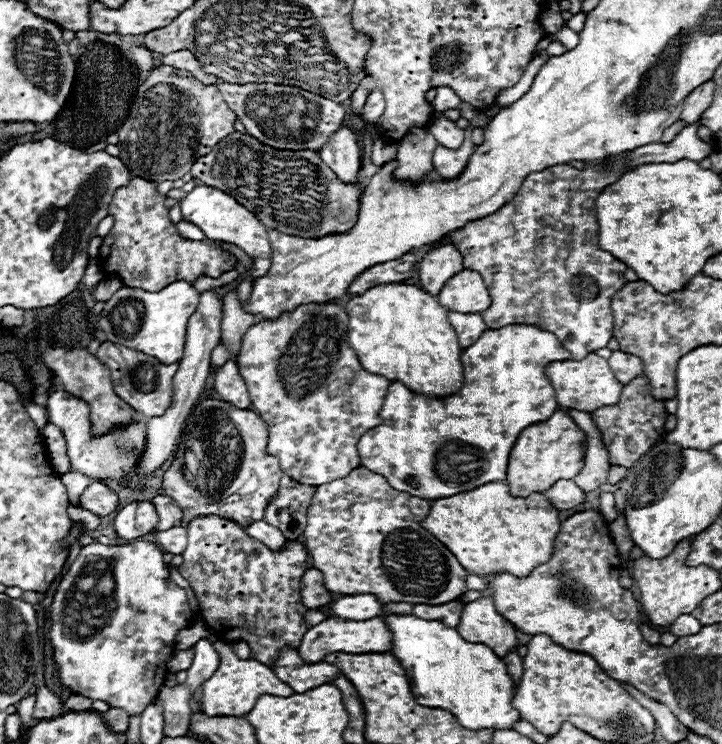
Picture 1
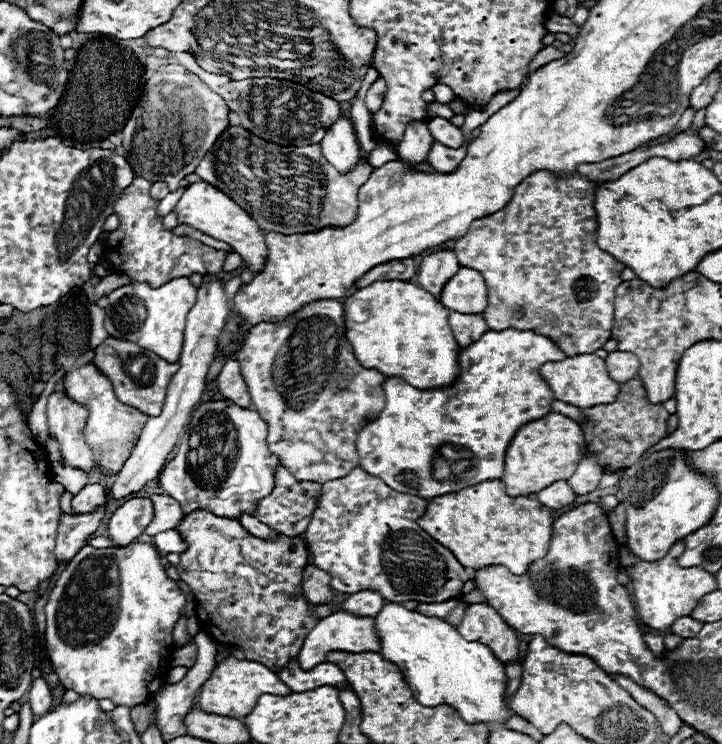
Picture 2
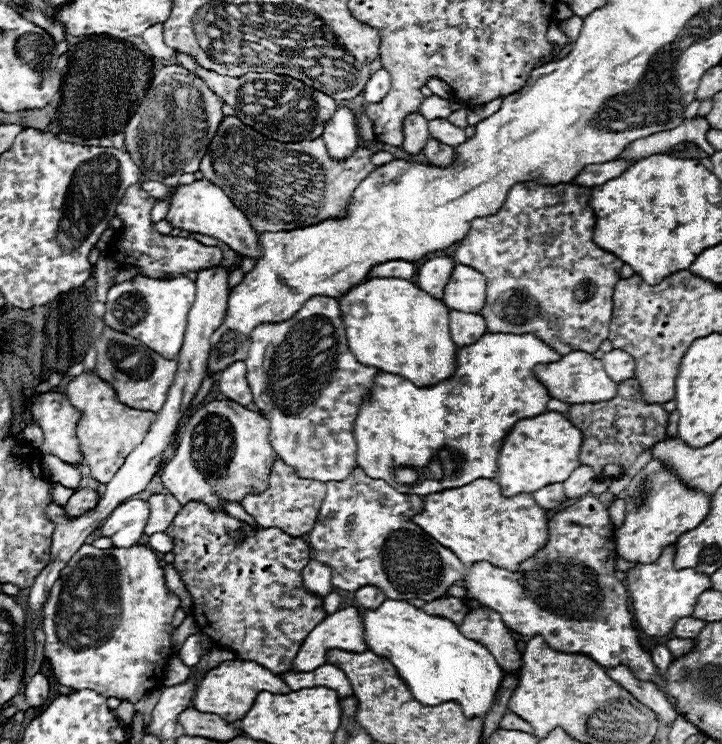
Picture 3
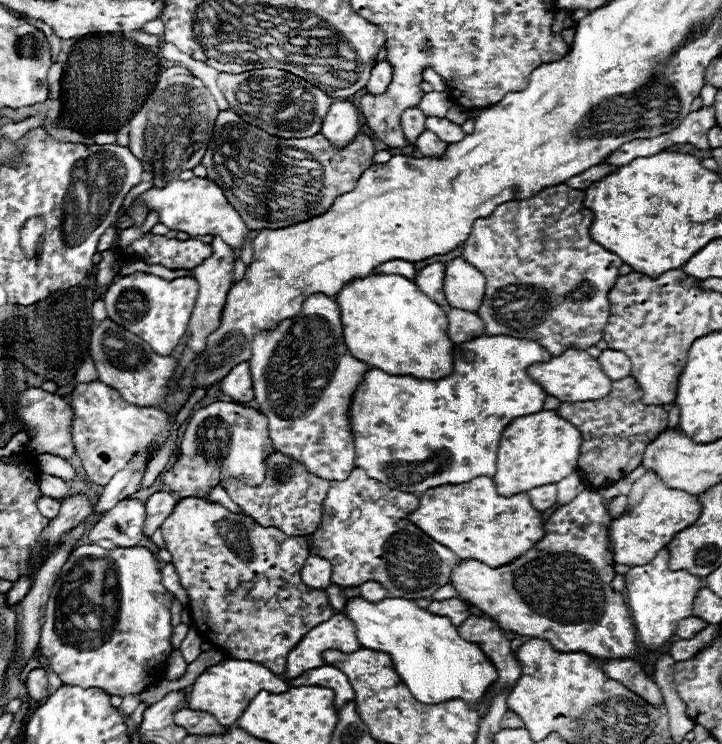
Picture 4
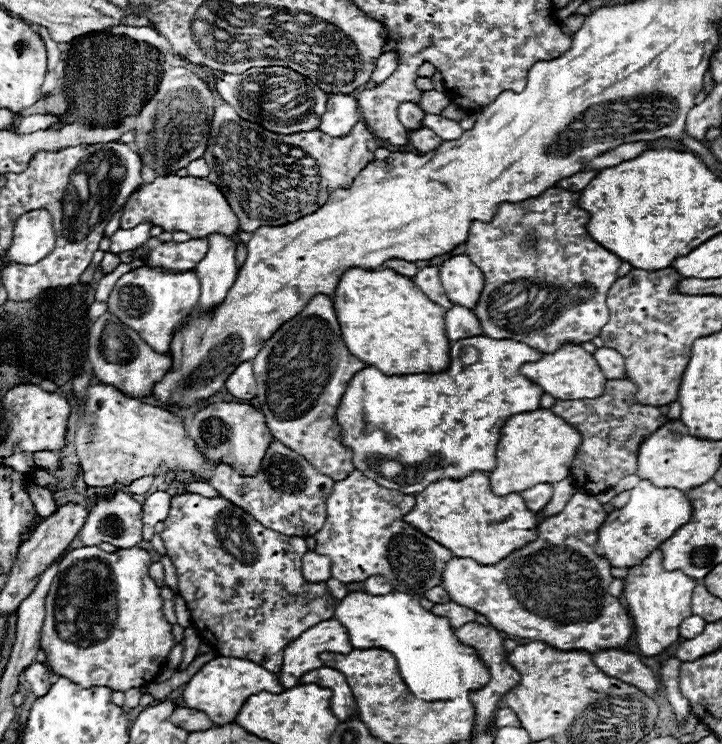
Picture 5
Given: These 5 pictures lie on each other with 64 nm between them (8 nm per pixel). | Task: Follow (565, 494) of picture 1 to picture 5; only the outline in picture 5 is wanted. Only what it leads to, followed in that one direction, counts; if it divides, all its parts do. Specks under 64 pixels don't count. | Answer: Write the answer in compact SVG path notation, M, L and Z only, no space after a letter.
M536 484L524 490L522 496L528 500L528 508L532 508L532 512L540 512L552 498L552 484Z

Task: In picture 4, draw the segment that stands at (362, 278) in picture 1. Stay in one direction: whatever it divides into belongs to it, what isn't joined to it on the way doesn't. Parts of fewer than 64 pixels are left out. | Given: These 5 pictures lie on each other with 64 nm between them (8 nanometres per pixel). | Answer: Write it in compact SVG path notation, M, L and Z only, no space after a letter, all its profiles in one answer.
M390 260L390 262L384 262L374 272L376 274L398 274L398 276L404 276L404 278L410 278L410 280L416 276L414 264L412 262L406 262L406 260Z

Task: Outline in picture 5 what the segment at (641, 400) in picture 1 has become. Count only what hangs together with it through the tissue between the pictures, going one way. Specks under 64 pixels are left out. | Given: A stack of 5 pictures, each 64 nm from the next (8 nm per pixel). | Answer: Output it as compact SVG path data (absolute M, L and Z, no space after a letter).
M628 378L608 380L608 392L596 400L558 400L552 406L552 412L572 424L582 432L584 442L578 448L578 454L572 462L572 476L584 492L604 492L618 484L628 474L634 474L638 468L638 450L644 438L656 432L668 418L660 412L658 406L642 406L636 402L636 384Z

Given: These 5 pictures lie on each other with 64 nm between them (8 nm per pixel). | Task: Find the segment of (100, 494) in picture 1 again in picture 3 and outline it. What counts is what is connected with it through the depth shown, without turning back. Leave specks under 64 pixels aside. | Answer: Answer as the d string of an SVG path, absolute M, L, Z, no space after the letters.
M80 488L80 490L76 490L72 494L72 498L68 500L68 504L64 506L64 512L68 516L82 516L84 512L92 510L98 504L98 500L100 500L100 496L98 496L96 490L92 490L92 488Z

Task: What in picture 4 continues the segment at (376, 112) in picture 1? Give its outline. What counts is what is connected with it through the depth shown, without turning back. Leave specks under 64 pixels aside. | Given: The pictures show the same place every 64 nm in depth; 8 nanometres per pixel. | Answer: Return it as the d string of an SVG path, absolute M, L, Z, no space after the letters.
M378 62L372 68L370 80L366 84L368 94L384 94L386 88L388 88L388 84L390 84L390 78L392 78L392 66L388 62Z

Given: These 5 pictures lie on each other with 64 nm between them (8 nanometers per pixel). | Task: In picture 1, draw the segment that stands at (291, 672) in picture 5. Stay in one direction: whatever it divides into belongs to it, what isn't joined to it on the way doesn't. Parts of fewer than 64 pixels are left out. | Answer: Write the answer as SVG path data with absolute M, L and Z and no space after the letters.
M376 616L372 620L336 620L336 618L326 618L324 622L312 626L302 642L300 642L300 656L304 656L304 660L308 660L308 664L320 662L326 654L332 652L344 652L344 654L384 654L392 650L392 632L386 626L386 622Z

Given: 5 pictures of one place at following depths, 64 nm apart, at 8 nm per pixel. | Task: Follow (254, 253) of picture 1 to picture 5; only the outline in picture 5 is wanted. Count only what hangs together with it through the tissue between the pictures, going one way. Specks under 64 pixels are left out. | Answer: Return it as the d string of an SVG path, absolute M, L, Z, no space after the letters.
M176 174L158 176L152 184L144 184L140 190L136 190L124 206L120 228L130 230L146 220L150 220L154 226L162 226L166 232L186 232L192 238L206 238L208 234L216 232L236 236L240 230L236 214L216 184L208 182L206 178L180 178Z

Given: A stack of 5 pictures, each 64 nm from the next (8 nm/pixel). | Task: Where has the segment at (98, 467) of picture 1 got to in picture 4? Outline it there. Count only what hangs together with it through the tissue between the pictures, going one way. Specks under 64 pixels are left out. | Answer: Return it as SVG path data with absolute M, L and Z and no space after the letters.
M28 388L18 398L18 416L24 420L26 430L36 430L34 440L28 444L30 450L38 454L54 454L60 458L72 458L76 454L72 440L74 412L68 400L56 392L44 392L40 388Z

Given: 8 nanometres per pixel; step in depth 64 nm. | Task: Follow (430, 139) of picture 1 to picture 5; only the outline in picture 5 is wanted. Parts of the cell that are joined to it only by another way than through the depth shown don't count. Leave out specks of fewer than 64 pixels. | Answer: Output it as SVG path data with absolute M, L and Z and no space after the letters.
M404 102L398 108L398 118L406 130L418 130L418 128L422 128L424 110L412 102Z

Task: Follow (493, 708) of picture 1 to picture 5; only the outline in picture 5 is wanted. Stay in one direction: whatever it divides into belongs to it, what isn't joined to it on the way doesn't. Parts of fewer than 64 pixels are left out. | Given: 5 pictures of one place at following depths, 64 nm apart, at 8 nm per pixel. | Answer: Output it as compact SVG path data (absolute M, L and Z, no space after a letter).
M352 592L336 606L334 618L348 628L354 648L382 648L392 652L404 684L418 700L450 700L462 692L480 690L490 682L490 670L484 666L480 654L456 638L448 618L424 610L416 596L402 592L386 596Z

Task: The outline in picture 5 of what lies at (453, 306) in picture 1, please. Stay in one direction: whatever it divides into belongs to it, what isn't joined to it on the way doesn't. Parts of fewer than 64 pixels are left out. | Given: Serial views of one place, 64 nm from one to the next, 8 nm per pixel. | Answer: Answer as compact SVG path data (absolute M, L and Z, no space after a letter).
M452 256L440 264L442 288L454 304L464 308L476 308L478 298L484 288L482 272L468 260L468 256Z

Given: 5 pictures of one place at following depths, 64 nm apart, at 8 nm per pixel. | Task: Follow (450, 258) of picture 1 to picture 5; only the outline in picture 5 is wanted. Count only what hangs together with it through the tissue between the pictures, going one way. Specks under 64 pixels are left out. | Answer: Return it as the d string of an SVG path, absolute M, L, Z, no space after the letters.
M428 266L428 268L422 268L414 278L414 284L430 298L430 300L436 300L436 304L440 304L442 308L452 308L452 302L446 298L444 294L444 288L440 284L440 276L438 276L438 266Z

